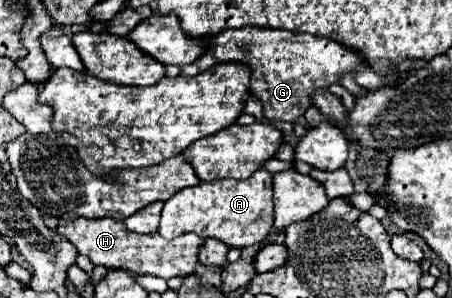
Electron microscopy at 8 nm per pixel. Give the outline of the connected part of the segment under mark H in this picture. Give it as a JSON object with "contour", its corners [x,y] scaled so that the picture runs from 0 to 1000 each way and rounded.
{"contour":[[[166,735],[157,748],[135,742],[126,782],[157,809],[175,856],[192,856],[210,889],[228,889],[237,903],[277,903],[303,923],[343,923],[361,936],[423,923],[440,883],[440,836],[454,815],[454,802],[427,782],[378,809],[361,802],[352,782],[290,782],[268,742],[250,735]]]}

